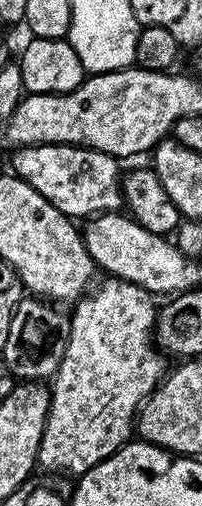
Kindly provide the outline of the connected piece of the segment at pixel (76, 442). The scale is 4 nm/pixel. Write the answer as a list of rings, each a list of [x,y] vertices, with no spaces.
[[[106,277],[103,280],[98,288],[95,286],[73,304],[74,315],[69,316],[70,336],[64,349],[64,361],[60,361],[60,369],[49,388],[50,412],[37,461],[41,470],[43,467],[46,471],[67,471],[73,477],[81,477],[85,471],[116,453],[131,438],[139,407],[157,389],[168,371],[167,360],[152,342],[156,303],[150,292],[123,279]]]

